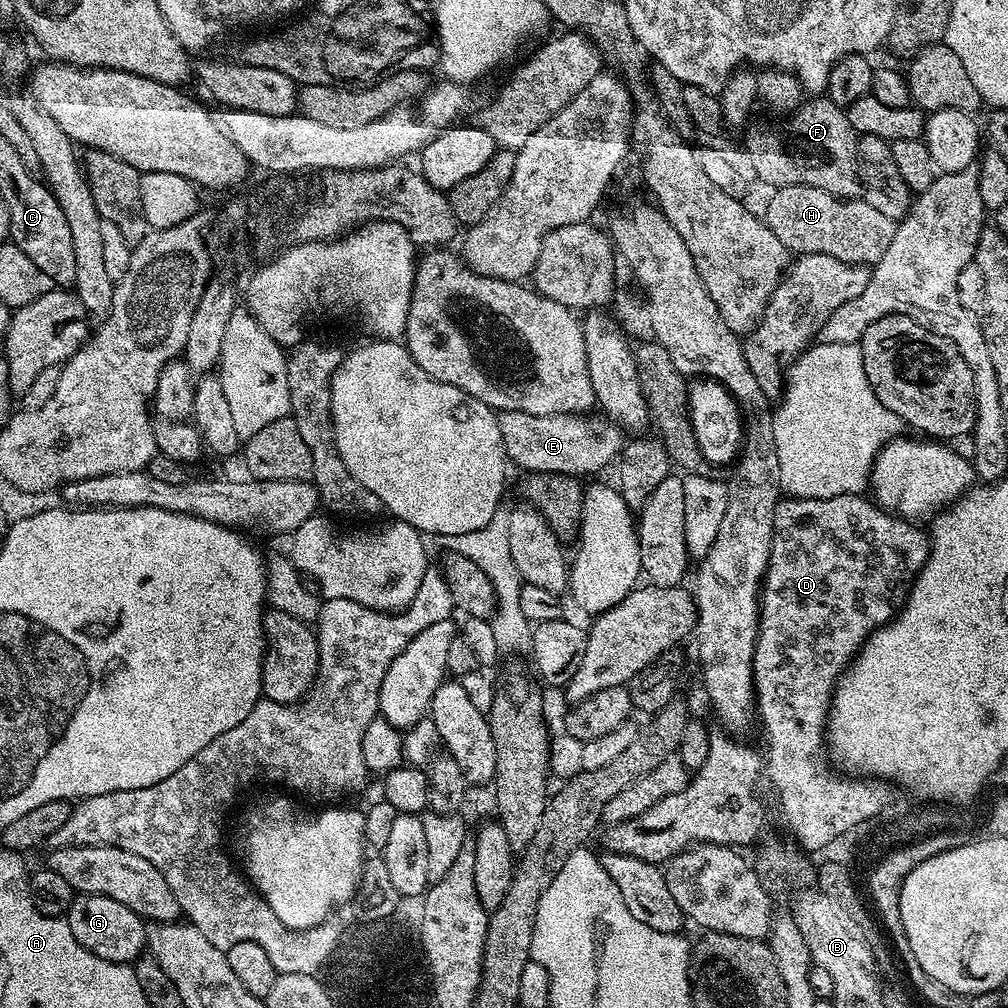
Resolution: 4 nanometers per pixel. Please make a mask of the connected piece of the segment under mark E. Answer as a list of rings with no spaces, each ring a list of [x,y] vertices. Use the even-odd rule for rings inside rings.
[[[505,409],[499,413],[497,420],[509,461],[529,473],[564,474],[584,478],[586,474],[600,471],[611,461],[613,463],[624,445],[624,434],[619,425],[597,426],[594,421],[577,413],[546,416]]]

